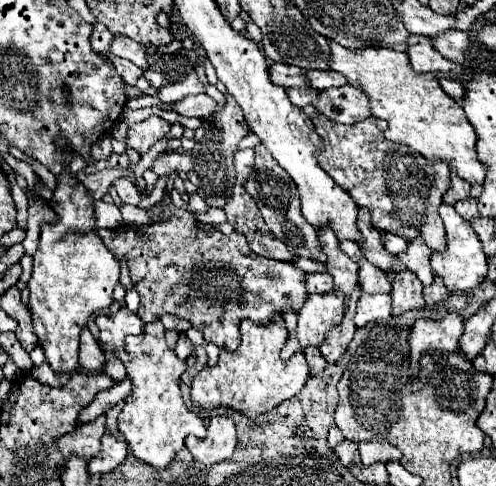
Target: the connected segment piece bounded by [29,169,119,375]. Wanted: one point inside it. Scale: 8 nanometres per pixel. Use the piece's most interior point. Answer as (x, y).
(74, 274)

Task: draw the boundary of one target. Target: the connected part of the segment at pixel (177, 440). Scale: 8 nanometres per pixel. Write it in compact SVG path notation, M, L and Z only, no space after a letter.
M161 321L147 323L145 329L143 329L143 335L127 337L125 345L127 345L127 353L121 353L119 359L125 363L127 375L133 379L133 391L125 399L125 405L123 405L121 413L119 413L119 433L123 435L127 447L129 447L129 453L135 459L151 465L153 469L167 469L169 463L177 457L177 453L185 447L185 437L189 433L193 433L199 439L205 437L205 431L207 431L205 429L205 419L199 413L189 411L185 407L183 399L181 399L179 377L185 371L185 361L177 359L175 351L165 345L165 327L163 327Z

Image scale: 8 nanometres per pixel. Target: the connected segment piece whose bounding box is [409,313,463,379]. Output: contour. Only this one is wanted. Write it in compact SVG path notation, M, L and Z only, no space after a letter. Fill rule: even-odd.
M449 313L441 321L419 319L409 333L409 359L411 359L411 379L419 377L419 361L425 353L433 349L443 353L457 351L457 343L463 333L463 319Z

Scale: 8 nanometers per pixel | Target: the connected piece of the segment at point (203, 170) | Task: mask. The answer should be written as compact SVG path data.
M227 95L227 105L217 107L217 111L207 119L207 123L195 131L193 157L197 159L195 159L193 171L187 177L197 187L197 193L207 201L209 207L225 207L227 199L231 197L231 191L237 179L233 155L237 151L237 143L241 141L241 137L247 135L247 131L249 127L243 119L243 113L231 95Z

